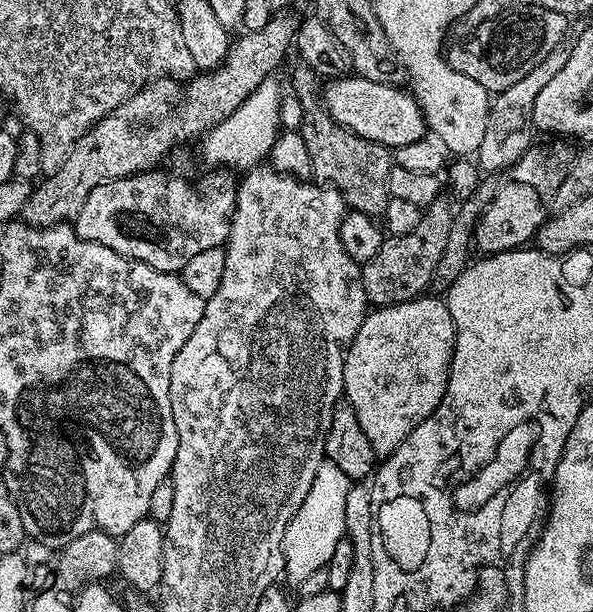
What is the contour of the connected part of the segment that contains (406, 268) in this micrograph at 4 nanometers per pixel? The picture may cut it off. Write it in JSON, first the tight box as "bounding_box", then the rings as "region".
{"bounding_box":[361,203,454,306],"region":[[[434,203],[424,210],[417,226],[411,231],[407,231],[407,235],[386,236],[385,242],[379,247],[379,252],[361,265],[365,300],[370,306],[398,305],[399,303],[414,301],[415,298],[422,296],[428,290],[425,289],[428,285],[434,284],[435,267],[439,267],[439,259],[443,259],[443,251],[447,247],[447,239],[451,235],[454,218],[451,209],[449,213],[448,207],[441,204]]]}

